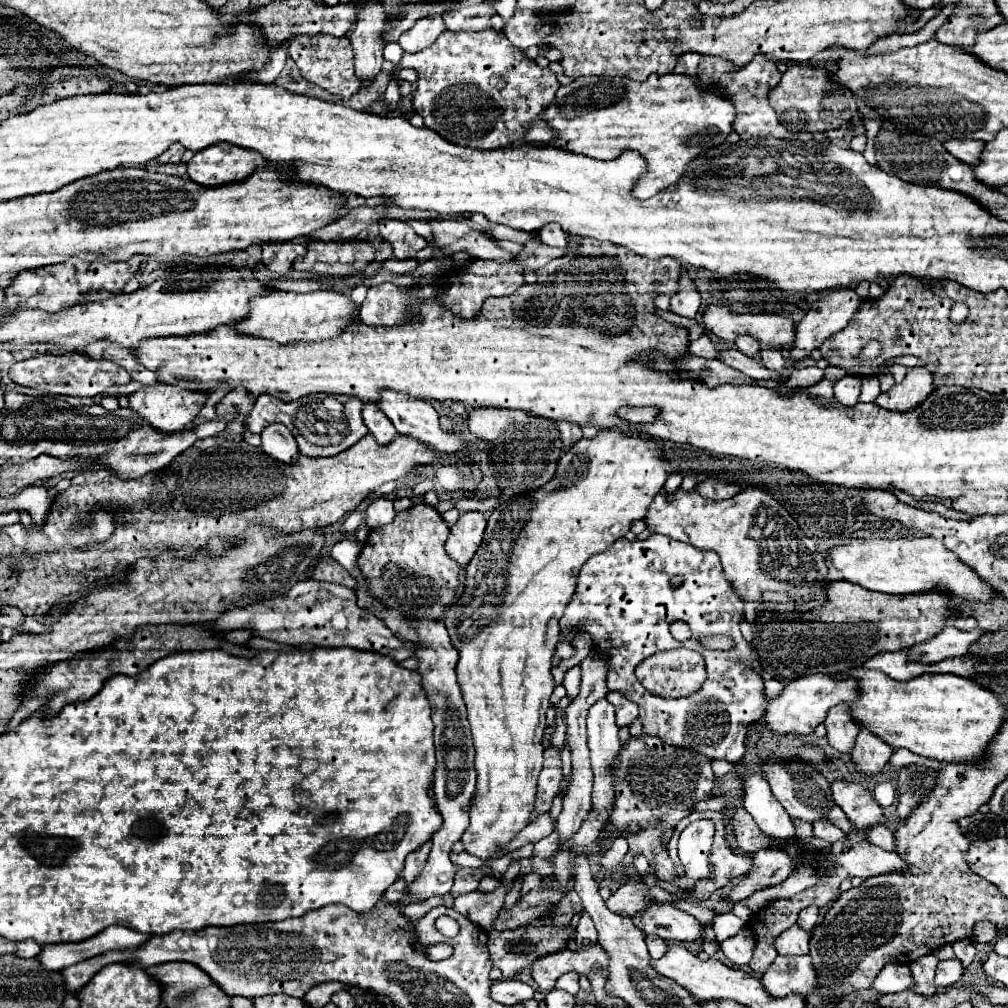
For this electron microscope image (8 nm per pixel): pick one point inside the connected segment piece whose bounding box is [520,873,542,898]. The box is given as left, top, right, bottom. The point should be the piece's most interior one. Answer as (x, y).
(532, 880)

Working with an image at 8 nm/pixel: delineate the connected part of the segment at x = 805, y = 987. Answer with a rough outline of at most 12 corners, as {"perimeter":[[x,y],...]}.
{"perimeter":[[810,955],[776,957],[762,975],[770,995],[810,995],[818,973]]}

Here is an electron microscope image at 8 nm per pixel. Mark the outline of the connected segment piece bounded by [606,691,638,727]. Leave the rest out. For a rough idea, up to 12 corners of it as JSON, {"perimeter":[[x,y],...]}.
{"perimeter":[[618,691],[606,699],[616,707],[618,727],[638,717],[638,705]]}

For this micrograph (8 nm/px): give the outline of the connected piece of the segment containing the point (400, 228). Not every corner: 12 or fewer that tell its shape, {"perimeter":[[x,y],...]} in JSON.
{"perimeter":[[384,219],[380,237],[392,243],[396,259],[416,257],[426,239],[408,221]]}

